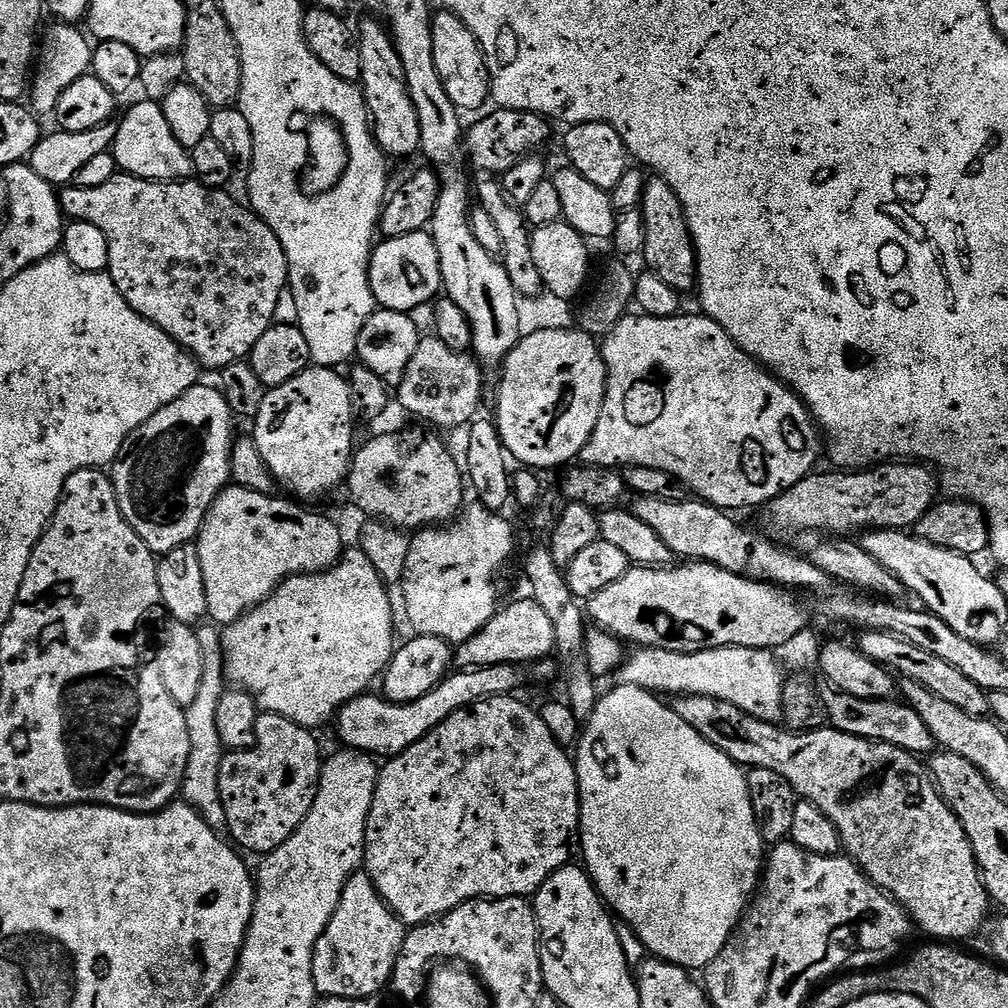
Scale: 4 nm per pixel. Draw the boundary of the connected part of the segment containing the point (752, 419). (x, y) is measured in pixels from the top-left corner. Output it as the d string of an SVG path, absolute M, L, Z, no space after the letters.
M643 314L632 315L625 315L624 319L618 322L618 326L614 326L612 333L603 337L602 340L604 364L608 367L608 388L604 392L604 405L600 411L598 426L594 426L594 434L588 439L587 446L579 455L579 459L587 467L619 469L621 466L629 468L646 466L654 470L666 470L666 474L680 481L693 497L703 500L705 504L712 504L716 508L725 510L756 508L759 504L767 506L784 492L790 491L798 482L813 475L817 467L815 466L816 455L819 452L821 455L822 452L822 440L808 407L788 385L776 379L753 356L743 352L734 342L734 338L730 338L730 334L722 330L722 326L718 326L718 322L714 322L709 316L703 314L697 314L697 316L681 314L670 318L654 318Z

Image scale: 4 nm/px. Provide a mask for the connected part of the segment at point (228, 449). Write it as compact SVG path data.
M197 382L182 398L162 406L122 446L110 468L112 485L118 498L118 506L130 522L134 534L146 542L153 554L163 554L183 544L191 544L200 535L200 528L208 516L210 506L218 494L229 487L232 478L232 446L238 435L237 417L232 415L226 398L219 387L212 388L205 382Z

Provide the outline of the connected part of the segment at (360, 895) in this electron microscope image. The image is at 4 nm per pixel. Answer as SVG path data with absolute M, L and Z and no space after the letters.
M355 872L342 890L340 905L334 910L334 918L330 918L330 926L326 926L316 943L314 982L317 993L321 997L355 1000L379 997L379 992L389 987L405 935L404 921L380 897L368 873Z

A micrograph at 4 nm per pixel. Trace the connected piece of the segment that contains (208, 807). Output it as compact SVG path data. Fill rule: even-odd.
M204 622L196 628L198 647L202 653L202 683L198 686L198 695L194 702L184 709L186 730L190 733L190 758L186 762L183 803L189 804L211 828L227 829L226 810L222 810L222 790L218 790L218 774L222 770L222 762L226 755L224 743L218 738L218 702L226 691L224 674L224 651L222 650L221 625Z

